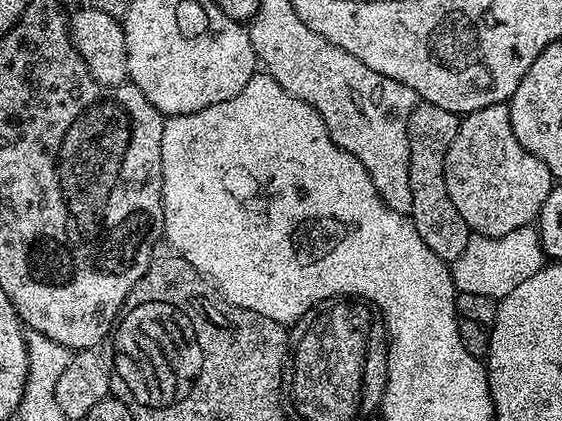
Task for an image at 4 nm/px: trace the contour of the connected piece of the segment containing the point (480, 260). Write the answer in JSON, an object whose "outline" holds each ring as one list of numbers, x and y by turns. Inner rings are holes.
{"outline":[[531,225,514,228,514,232,506,232,506,236,497,238,481,234,469,237,466,248,451,263,450,269,459,293,499,300,514,292,522,280,530,280,545,262,546,255,540,248,540,231]]}

